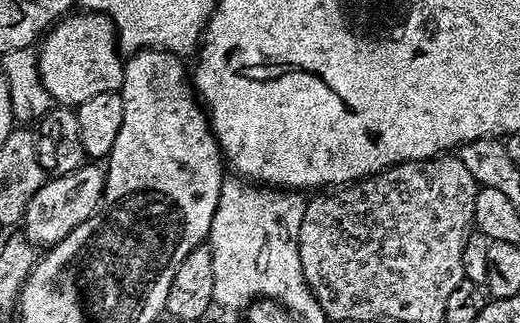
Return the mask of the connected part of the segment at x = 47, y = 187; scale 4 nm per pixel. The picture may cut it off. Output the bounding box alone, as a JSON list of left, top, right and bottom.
[21,163,107,247]

